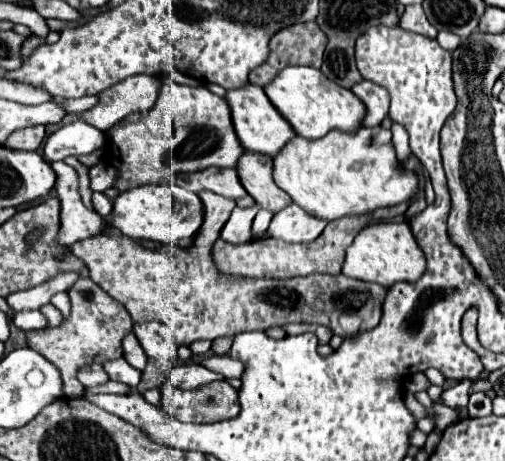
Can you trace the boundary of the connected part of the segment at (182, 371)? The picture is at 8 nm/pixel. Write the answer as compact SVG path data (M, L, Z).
M193 362L193 364L181 364L171 370L171 380L175 386L205 386L215 380L225 380L221 374L215 374L213 370L207 370L205 366Z

